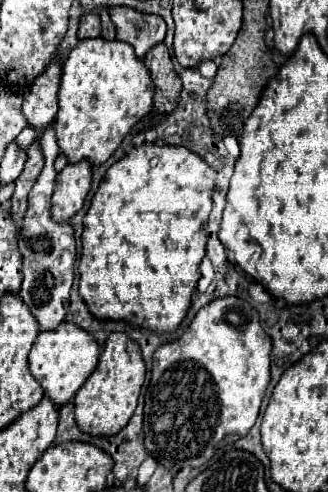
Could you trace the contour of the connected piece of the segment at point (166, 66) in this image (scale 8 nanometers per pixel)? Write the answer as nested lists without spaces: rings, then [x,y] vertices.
[[[157,43],[143,59],[145,67],[151,71],[155,83],[155,109],[159,113],[171,113],[179,101],[181,81],[173,69],[173,61],[169,57],[169,49],[165,43]]]

